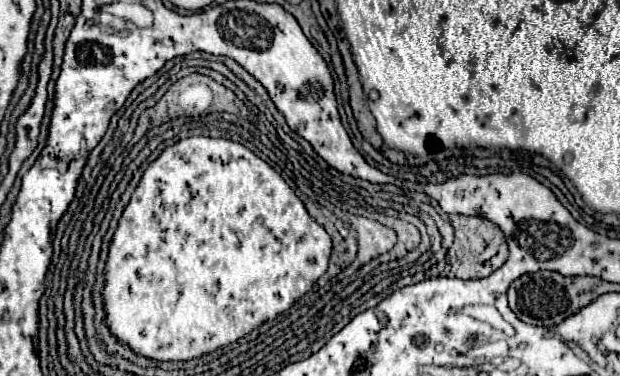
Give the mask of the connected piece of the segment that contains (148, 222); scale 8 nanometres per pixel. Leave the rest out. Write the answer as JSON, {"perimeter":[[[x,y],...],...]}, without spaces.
{"perimeter":[[[206,136],[186,138],[166,148],[158,156],[158,160],[154,160],[146,168],[138,188],[134,190],[130,198],[130,204],[122,212],[122,218],[118,222],[118,228],[110,244],[108,262],[106,262],[106,288],[104,288],[106,324],[122,342],[126,342],[132,350],[136,350],[142,356],[148,356],[154,360],[198,358],[224,344],[236,342],[238,338],[246,336],[256,326],[260,326],[262,322],[272,320],[280,312],[288,310],[294,304],[294,300],[304,296],[314,286],[314,282],[326,272],[330,250],[332,250],[332,242],[326,230],[308,216],[304,204],[296,198],[296,194],[284,182],[284,178],[272,166],[268,166],[262,158],[258,158],[252,150],[224,138],[206,138]]]}

